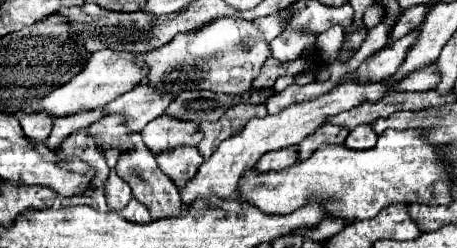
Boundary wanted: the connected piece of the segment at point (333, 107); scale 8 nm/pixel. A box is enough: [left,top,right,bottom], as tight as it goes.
[179,64,441,206]

